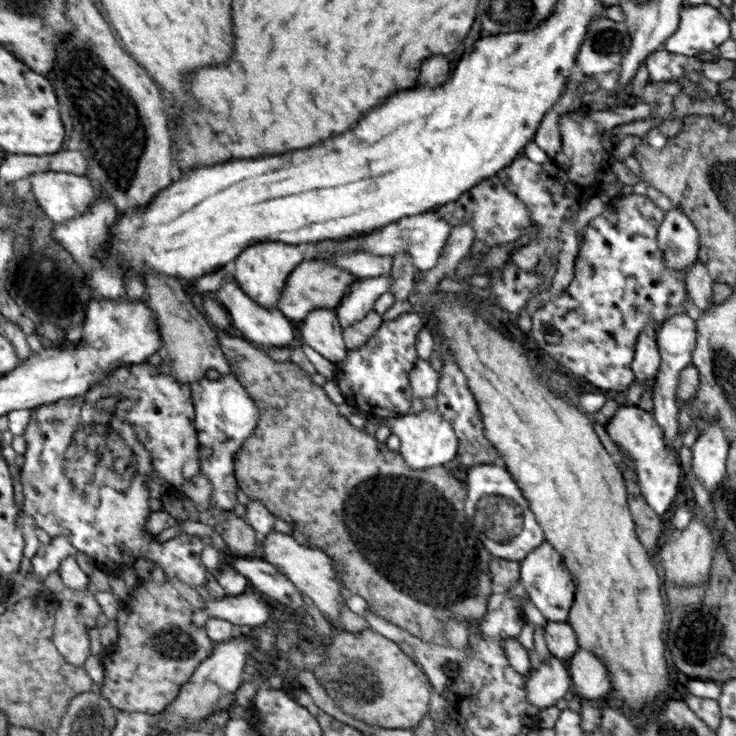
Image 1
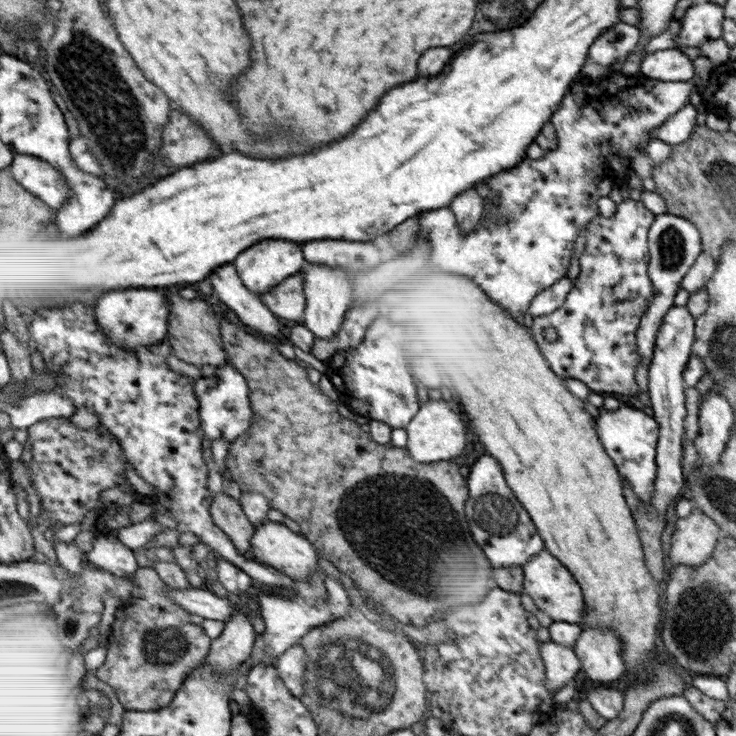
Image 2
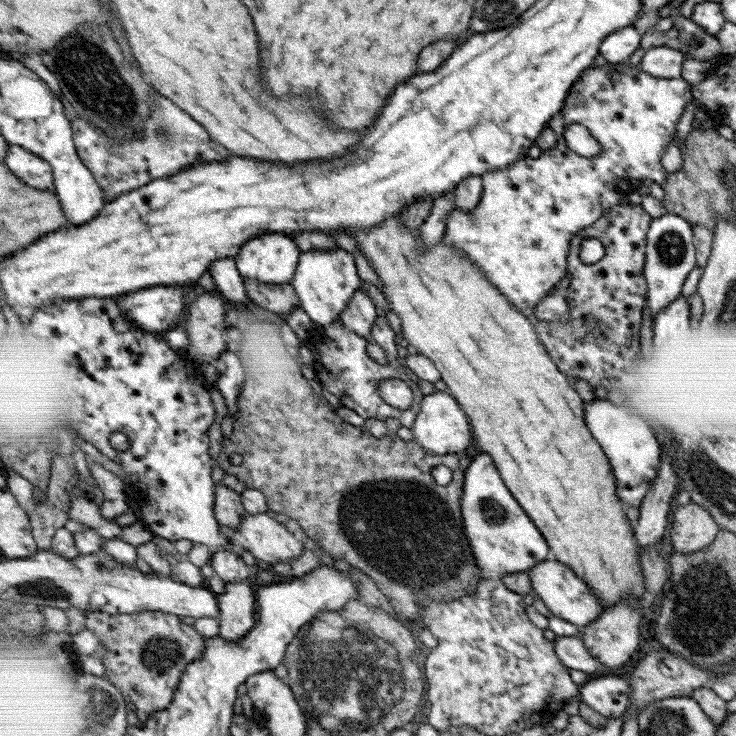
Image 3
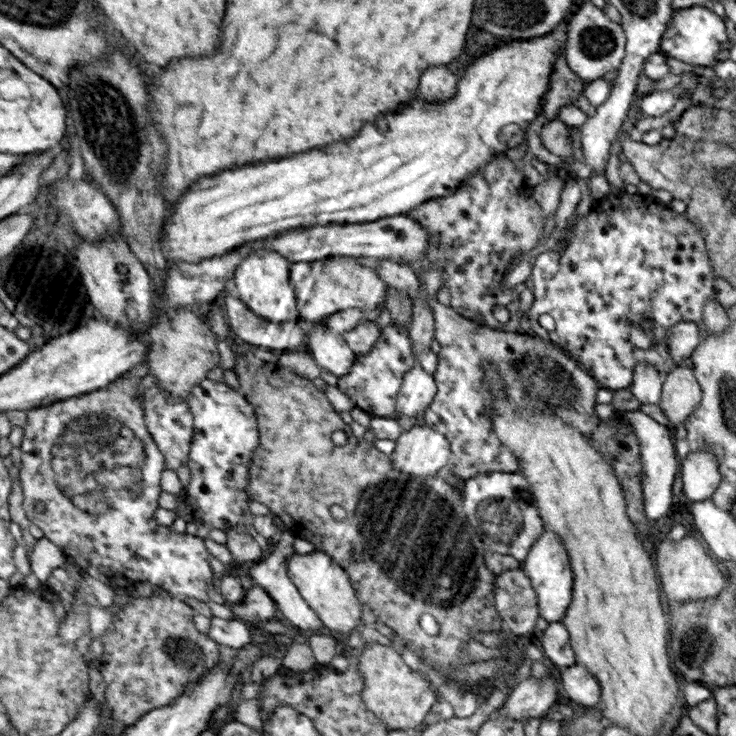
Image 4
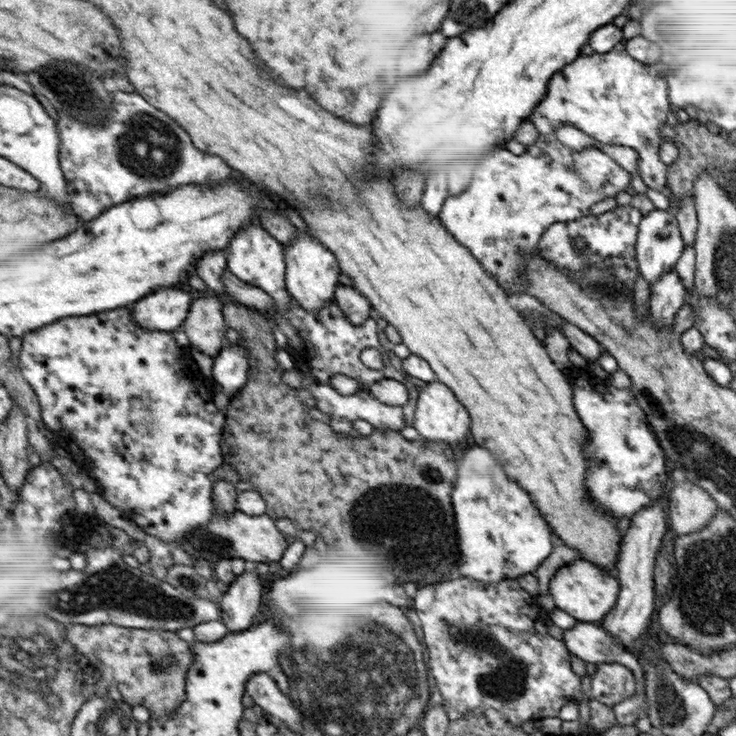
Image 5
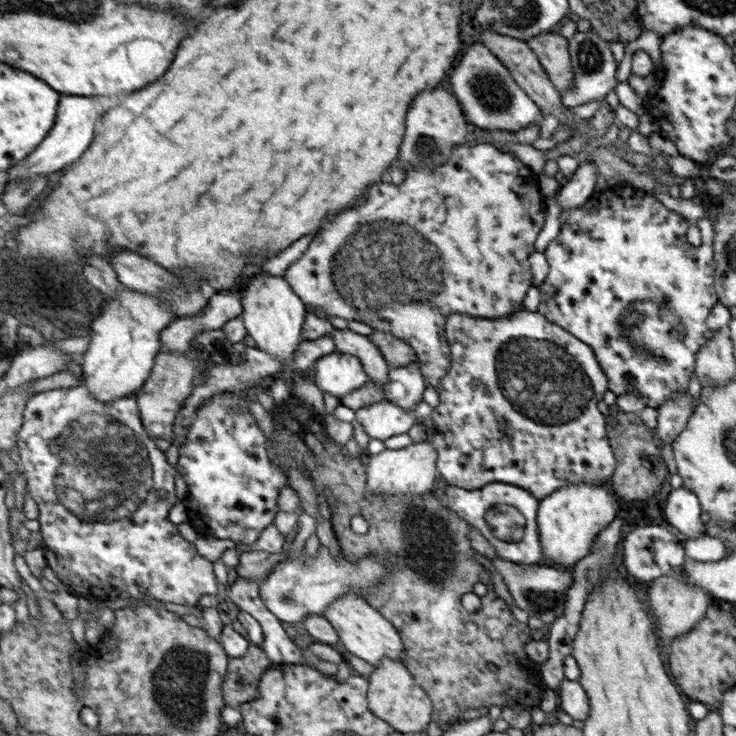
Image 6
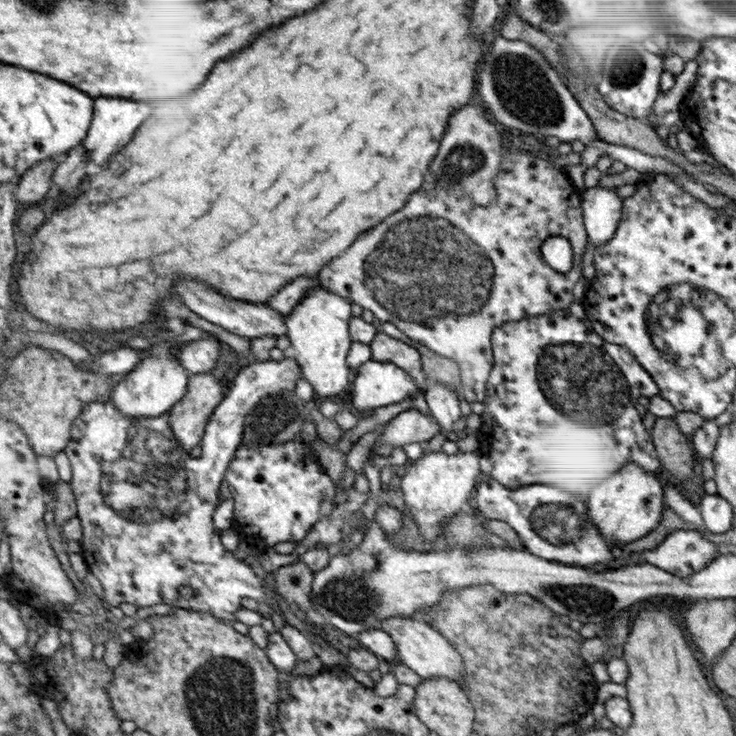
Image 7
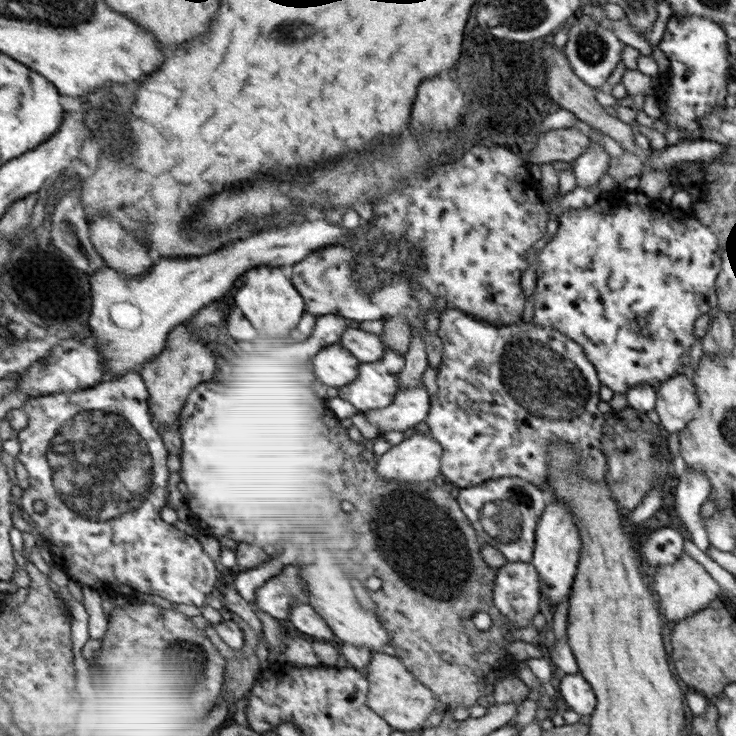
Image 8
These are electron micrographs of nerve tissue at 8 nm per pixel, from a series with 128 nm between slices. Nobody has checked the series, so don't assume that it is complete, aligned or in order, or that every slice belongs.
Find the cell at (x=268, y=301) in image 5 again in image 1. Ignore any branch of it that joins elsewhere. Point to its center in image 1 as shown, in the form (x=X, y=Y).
(x=314, y=285)

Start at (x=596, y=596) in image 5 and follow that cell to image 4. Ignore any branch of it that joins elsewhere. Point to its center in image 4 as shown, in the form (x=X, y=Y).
(x=549, y=566)

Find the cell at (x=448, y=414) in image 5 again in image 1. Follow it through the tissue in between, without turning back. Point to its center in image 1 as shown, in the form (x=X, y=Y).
(x=428, y=441)

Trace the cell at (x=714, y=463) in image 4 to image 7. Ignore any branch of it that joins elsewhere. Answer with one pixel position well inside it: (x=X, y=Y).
(x=717, y=513)

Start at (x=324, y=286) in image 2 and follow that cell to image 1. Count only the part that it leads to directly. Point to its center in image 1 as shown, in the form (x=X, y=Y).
(x=322, y=330)

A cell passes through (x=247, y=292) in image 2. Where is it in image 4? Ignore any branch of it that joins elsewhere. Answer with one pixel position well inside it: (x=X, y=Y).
(x=281, y=337)

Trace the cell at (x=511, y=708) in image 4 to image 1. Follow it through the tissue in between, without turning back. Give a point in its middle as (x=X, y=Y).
(x=551, y=681)

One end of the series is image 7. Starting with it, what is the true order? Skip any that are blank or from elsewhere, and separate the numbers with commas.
7, 6, 8, 4, 1, 2, 3, 5

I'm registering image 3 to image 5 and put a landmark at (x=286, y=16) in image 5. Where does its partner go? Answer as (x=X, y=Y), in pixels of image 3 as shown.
(x=306, y=11)

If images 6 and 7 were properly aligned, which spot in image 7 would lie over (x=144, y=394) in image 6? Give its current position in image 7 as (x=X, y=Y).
(x=185, y=399)

